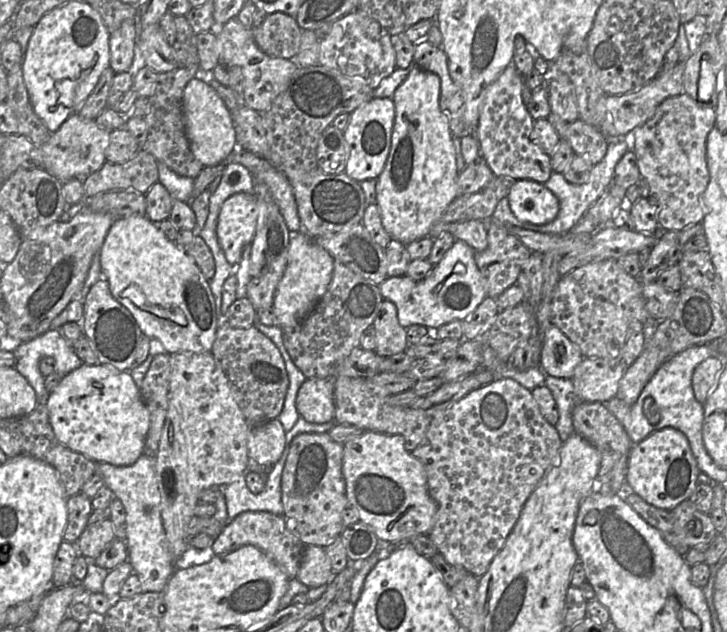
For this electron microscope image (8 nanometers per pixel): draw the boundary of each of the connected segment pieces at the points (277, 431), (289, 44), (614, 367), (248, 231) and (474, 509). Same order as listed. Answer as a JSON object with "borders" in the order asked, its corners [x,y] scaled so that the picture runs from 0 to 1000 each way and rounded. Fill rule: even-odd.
{"borders":[[[[382,661],[347,676],[341,695],[341,720],[360,737],[377,737],[393,704],[393,682]]],[[[388,19],[369,22],[359,40],[348,44],[349,65],[370,90],[404,92],[413,74],[415,46],[406,27]]],[[[802,566],[785,598],[791,622],[807,638],[831,638],[847,627],[861,579],[827,566]]],[[[329,304],[314,312],[304,326],[297,370],[311,411],[325,421],[337,389],[347,384],[355,342],[349,307]]],[[[699,598],[680,601],[674,608],[646,620],[622,642],[601,652],[594,660],[585,695],[565,717],[582,734],[587,750],[590,782],[601,797],[600,821],[589,848],[618,892],[633,896],[657,915],[669,907],[681,880],[692,867],[729,782],[765,729],[772,704],[773,698],[768,684],[744,657],[730,619]]]]}

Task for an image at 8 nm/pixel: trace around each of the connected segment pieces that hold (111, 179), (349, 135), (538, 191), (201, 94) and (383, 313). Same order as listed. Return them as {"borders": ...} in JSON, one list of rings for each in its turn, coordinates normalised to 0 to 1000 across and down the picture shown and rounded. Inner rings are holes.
{"borders":[[[[193,236],[187,245],[171,258],[144,255],[132,272],[114,283],[116,312],[129,310],[150,302],[190,302],[201,307],[210,291],[217,288],[217,266],[213,248]]],[[[512,155],[481,180],[472,214],[479,229],[475,274],[483,283],[491,288],[519,285],[535,245],[542,191],[543,166],[539,155]]],[[[710,285],[697,313],[703,334],[717,351],[748,356],[769,335],[768,313],[748,291],[732,285]]],[[[264,123],[257,131],[250,158],[256,214],[268,250],[281,263],[309,259],[309,253],[323,237],[325,225],[318,177],[298,146],[272,123]]],[[[527,473],[513,511],[517,525],[517,554],[524,565],[553,559],[561,549],[558,521],[547,508],[545,483]]]]}

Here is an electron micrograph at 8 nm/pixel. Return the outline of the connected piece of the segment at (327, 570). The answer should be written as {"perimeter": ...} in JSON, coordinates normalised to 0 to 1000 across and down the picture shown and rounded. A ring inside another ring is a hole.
{"perimeter":[[[420,864],[409,915],[425,930],[451,926],[459,915],[455,888],[447,866]]]}

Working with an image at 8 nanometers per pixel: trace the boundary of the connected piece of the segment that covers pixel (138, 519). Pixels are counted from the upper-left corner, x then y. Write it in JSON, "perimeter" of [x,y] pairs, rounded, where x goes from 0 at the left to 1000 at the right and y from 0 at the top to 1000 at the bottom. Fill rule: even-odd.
{"perimeter":[[[195,718],[186,733],[175,737],[161,737],[146,731],[132,733],[132,747],[140,753],[144,767],[155,777],[157,785],[168,793],[172,804],[175,826],[173,862],[176,873],[176,884],[173,888],[180,891],[183,907],[190,910],[195,927],[195,937],[223,937],[241,900],[279,892],[292,884],[296,877],[292,864],[286,864],[281,869],[259,867],[249,883],[241,891],[238,889],[237,878],[231,869],[228,845],[221,820],[221,794],[213,744],[213,725]]]}

